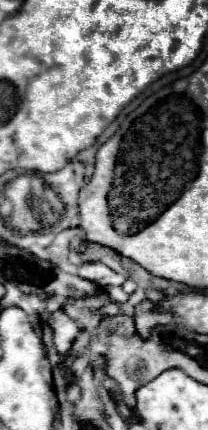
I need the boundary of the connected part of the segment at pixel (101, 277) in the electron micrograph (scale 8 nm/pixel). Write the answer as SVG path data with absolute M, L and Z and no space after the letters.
M82 264L78 268L78 276L98 284L98 286L122 286L126 282L124 276L120 276L118 272L110 270L104 264Z

